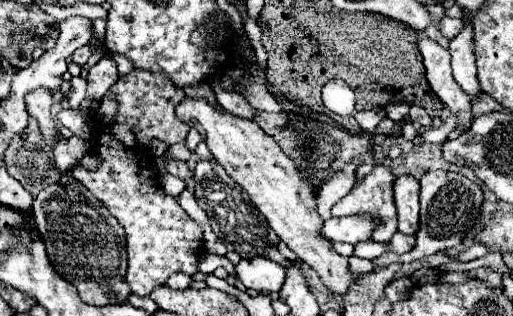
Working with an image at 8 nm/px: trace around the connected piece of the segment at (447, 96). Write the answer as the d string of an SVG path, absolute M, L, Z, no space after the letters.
M419 38L419 50L423 56L423 64L427 68L427 80L433 88L433 92L439 96L439 100L459 116L457 124L467 128L471 126L473 114L471 114L471 100L461 90L461 86L455 82L451 74L451 56L449 50L439 46L437 42L429 38Z

